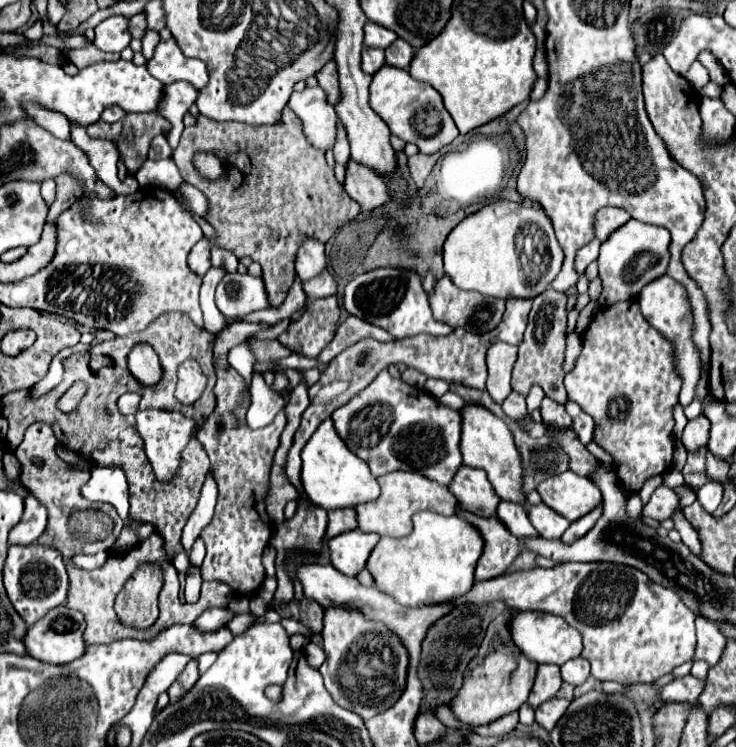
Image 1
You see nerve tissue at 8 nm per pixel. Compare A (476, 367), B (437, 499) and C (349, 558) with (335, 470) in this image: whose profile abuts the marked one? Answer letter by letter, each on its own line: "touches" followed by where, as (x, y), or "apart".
A: touches (303, 447)
B: touches (376, 498)
C: apart

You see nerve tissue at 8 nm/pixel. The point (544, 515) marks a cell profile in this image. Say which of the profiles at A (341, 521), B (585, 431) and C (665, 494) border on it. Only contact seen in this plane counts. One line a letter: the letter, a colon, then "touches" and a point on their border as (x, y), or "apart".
A: apart
B: apart
C: apart

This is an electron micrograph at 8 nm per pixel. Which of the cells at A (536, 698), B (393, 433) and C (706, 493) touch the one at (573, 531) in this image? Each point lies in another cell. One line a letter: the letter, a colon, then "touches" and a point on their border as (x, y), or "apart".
A: apart
B: apart
C: apart

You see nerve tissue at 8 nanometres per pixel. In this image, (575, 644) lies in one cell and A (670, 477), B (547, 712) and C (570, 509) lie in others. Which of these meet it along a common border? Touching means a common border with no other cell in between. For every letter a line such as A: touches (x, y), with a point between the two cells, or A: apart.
A: apart
B: apart
C: apart

